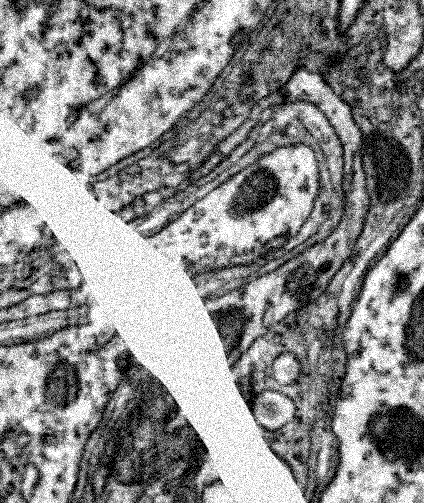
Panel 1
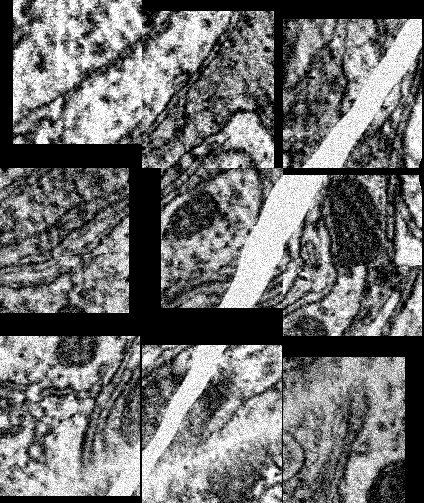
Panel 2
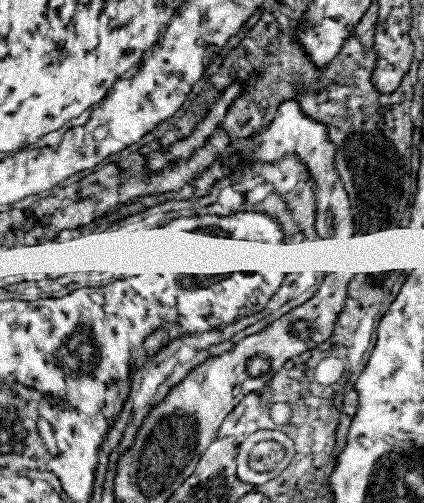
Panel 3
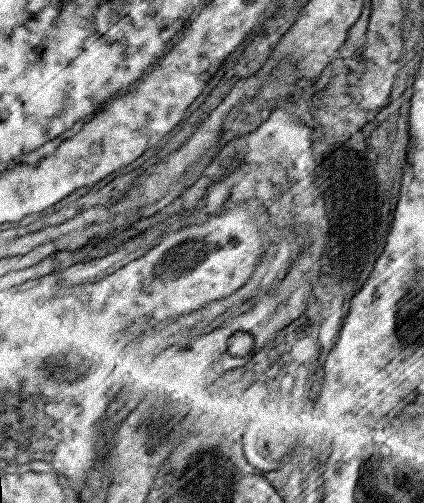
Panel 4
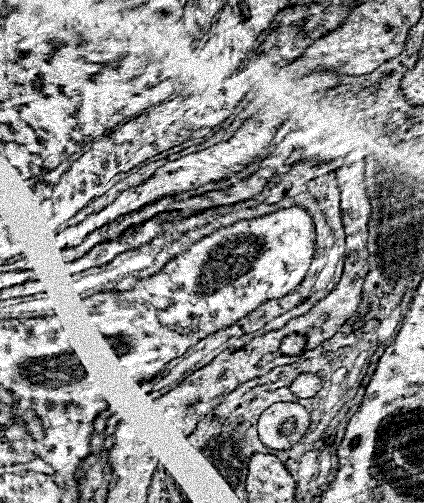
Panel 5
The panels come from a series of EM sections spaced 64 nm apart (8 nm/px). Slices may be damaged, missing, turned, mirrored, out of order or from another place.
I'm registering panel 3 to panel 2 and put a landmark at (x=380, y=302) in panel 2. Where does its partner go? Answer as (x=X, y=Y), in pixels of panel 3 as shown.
(x=371, y=294)

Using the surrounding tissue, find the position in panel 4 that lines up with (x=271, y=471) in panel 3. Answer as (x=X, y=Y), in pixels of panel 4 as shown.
(x=277, y=462)

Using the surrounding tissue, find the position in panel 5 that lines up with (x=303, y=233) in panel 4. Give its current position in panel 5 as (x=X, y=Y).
(x=355, y=215)

